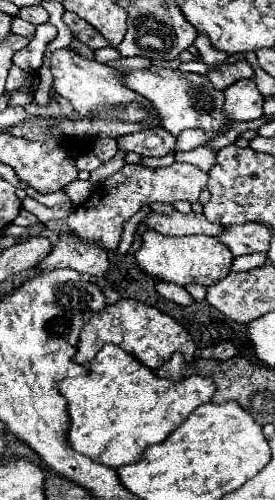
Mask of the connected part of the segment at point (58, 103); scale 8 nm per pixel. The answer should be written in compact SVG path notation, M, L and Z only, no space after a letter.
M56 93L50 97L50 103L46 107L30 103L24 109L26 109L26 113L30 113L34 117L70 117L74 113L74 107L70 105L70 101L66 101L64 97L58 97Z

